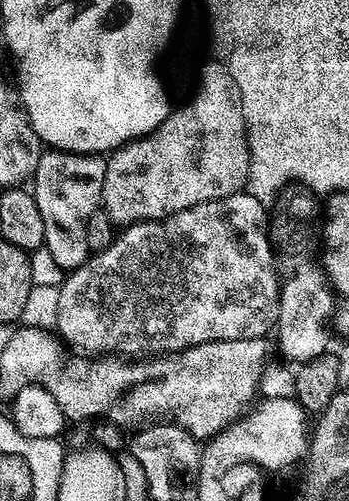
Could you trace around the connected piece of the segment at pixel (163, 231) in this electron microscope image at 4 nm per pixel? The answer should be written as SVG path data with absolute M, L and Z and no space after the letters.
M246 191L216 201L197 203L185 211L164 217L161 221L137 221L134 225L128 225L109 247L105 247L105 251L91 253L81 267L70 270L64 277L67 278L59 285L61 299L57 303L55 329L68 346L87 355L166 355L201 343L267 337L279 320L279 275L269 236L269 213L252 193Z

